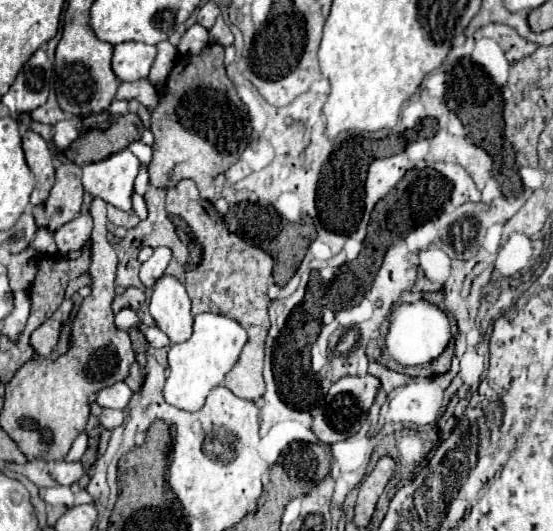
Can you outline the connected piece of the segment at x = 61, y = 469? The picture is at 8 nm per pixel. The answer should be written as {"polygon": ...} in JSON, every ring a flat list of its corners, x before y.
{"polygon":[[59,460,55,470,53,470,53,480,57,484,63,484,63,486,71,486,75,482,81,480,81,476,85,474,81,462,65,462,65,460]]}

